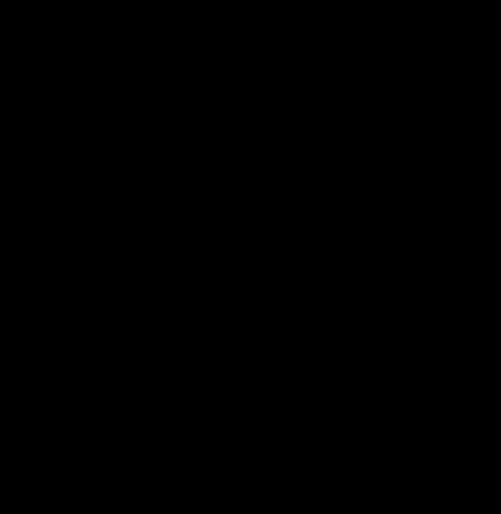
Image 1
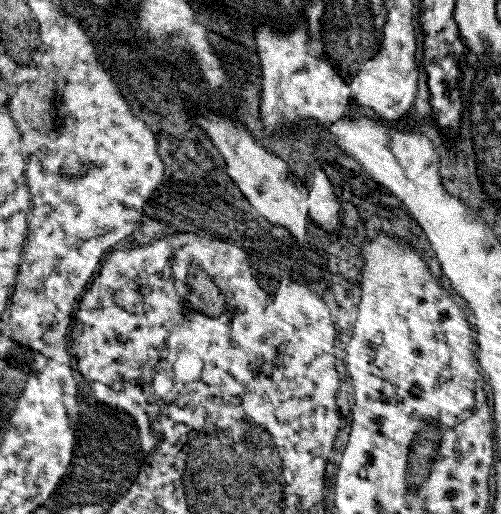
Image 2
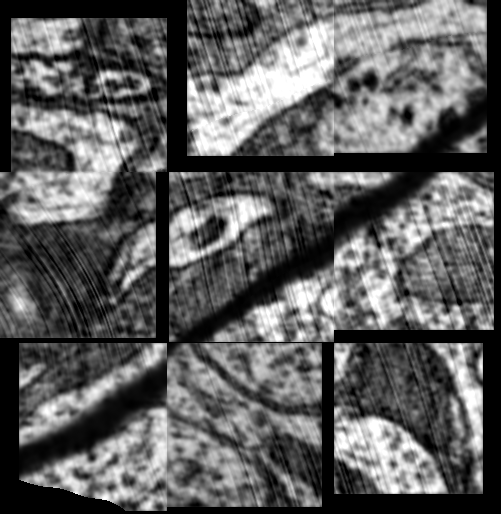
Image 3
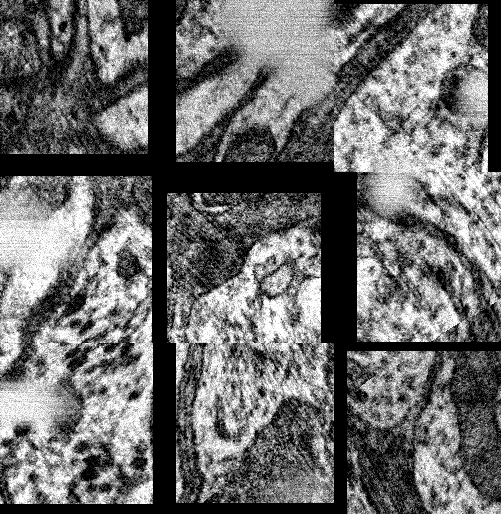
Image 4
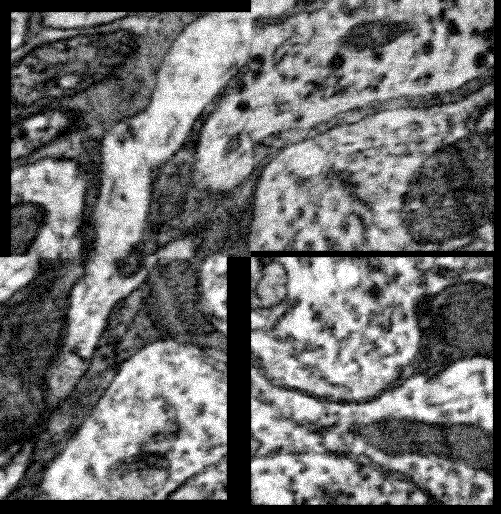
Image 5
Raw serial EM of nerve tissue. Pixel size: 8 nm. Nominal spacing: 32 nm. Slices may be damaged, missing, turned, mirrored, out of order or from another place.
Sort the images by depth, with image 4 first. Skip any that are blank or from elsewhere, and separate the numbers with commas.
4, 5, 3, 2

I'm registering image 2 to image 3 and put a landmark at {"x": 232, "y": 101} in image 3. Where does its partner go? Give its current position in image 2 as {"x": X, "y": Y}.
{"x": 417, "y": 184}

